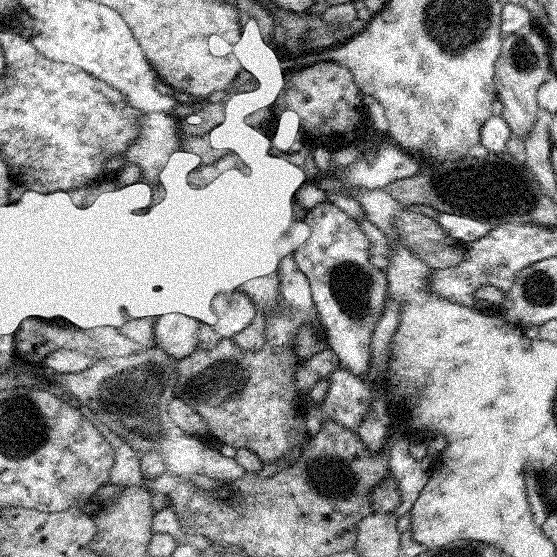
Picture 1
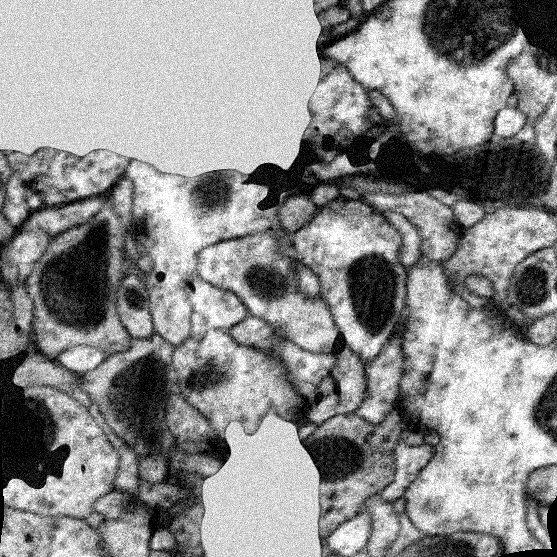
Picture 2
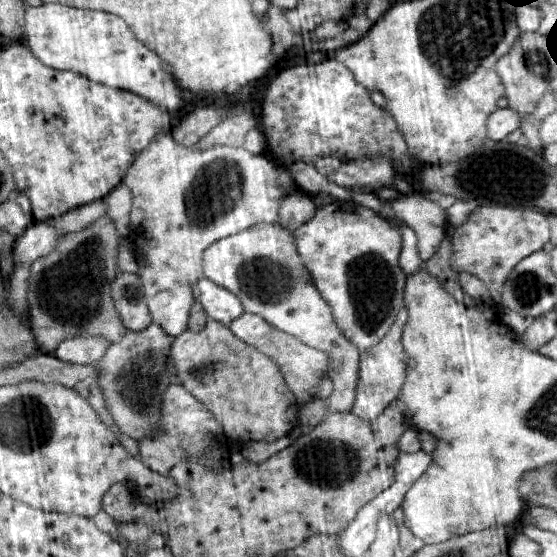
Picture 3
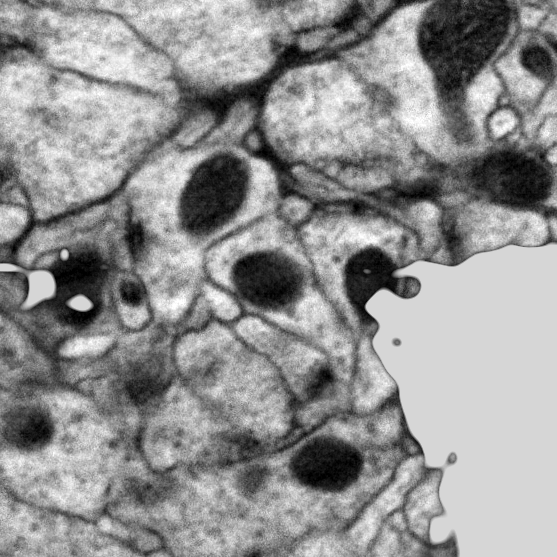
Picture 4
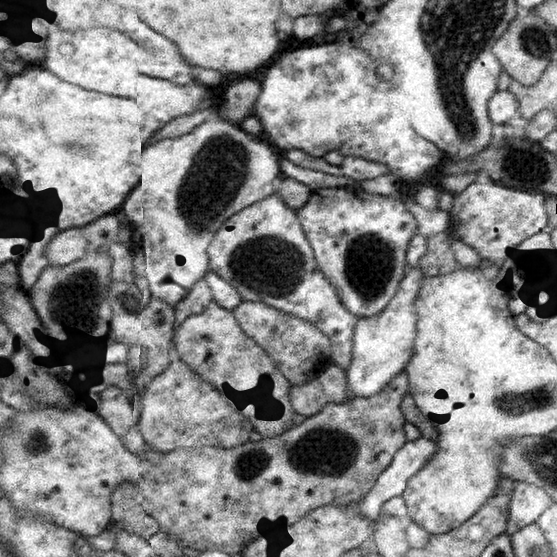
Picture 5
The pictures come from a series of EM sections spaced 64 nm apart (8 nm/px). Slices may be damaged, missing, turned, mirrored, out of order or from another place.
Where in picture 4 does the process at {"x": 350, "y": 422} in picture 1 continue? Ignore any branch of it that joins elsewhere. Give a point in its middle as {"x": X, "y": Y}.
{"x": 266, "y": 268}

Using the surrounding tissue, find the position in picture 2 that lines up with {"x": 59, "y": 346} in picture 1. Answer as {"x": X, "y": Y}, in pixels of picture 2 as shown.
{"x": 74, "y": 345}

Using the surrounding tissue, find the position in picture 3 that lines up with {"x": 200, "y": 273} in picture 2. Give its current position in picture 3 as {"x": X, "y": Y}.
{"x": 199, "y": 269}

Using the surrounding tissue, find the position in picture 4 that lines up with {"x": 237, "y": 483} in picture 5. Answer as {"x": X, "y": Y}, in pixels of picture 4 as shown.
{"x": 238, "y": 498}

